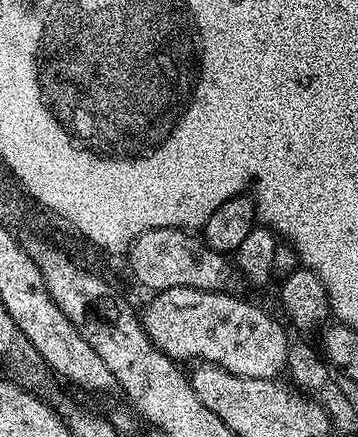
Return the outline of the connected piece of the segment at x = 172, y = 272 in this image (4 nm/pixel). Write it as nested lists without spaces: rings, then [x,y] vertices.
[[[151,229],[138,235],[126,254],[132,273],[148,288],[159,291],[170,287],[194,287],[224,291],[234,278],[234,265],[225,254],[205,245],[199,236],[183,229]]]

